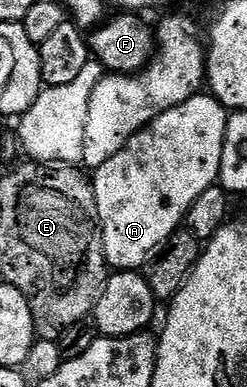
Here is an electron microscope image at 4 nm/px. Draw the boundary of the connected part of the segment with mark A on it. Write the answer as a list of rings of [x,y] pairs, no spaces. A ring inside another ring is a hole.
[[[199,92],[184,104],[173,106],[159,114],[149,126],[145,126],[130,139],[130,143],[112,160],[93,171],[94,195],[102,221],[102,235],[107,263],[115,271],[141,271],[149,267],[162,247],[179,233],[181,224],[189,215],[192,204],[210,186],[219,181],[224,159],[228,154],[228,111],[217,98]]]

